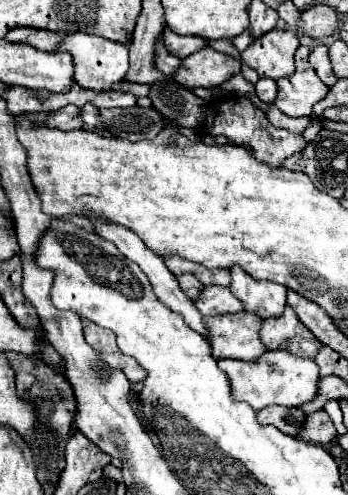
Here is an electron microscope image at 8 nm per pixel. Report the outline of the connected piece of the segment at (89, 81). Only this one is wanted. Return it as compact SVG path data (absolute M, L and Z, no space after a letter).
M75 32L75 34L69 34L67 38L63 38L61 46L55 46L53 50L67 50L71 54L71 58L73 58L77 84L85 86L89 90L95 90L95 92L111 90L111 84L121 82L125 72L129 70L129 50L127 50L127 46L117 44L117 42L109 42L109 40L101 38L101 36Z

